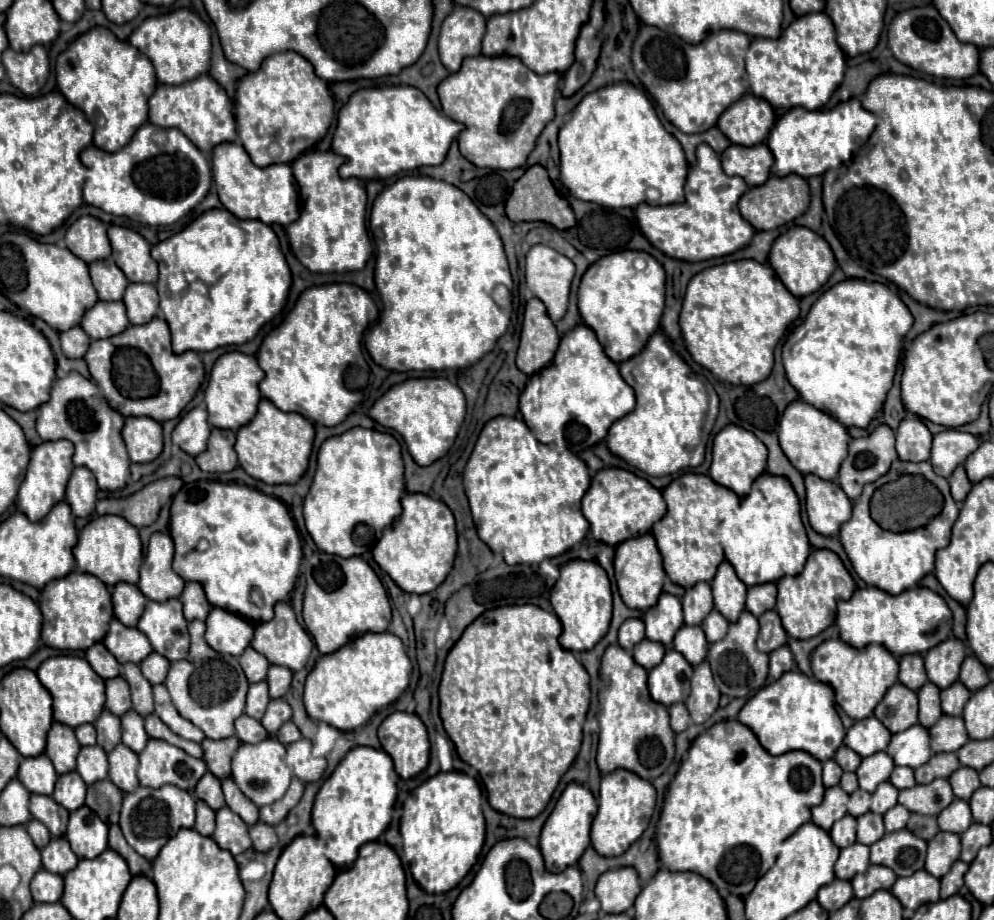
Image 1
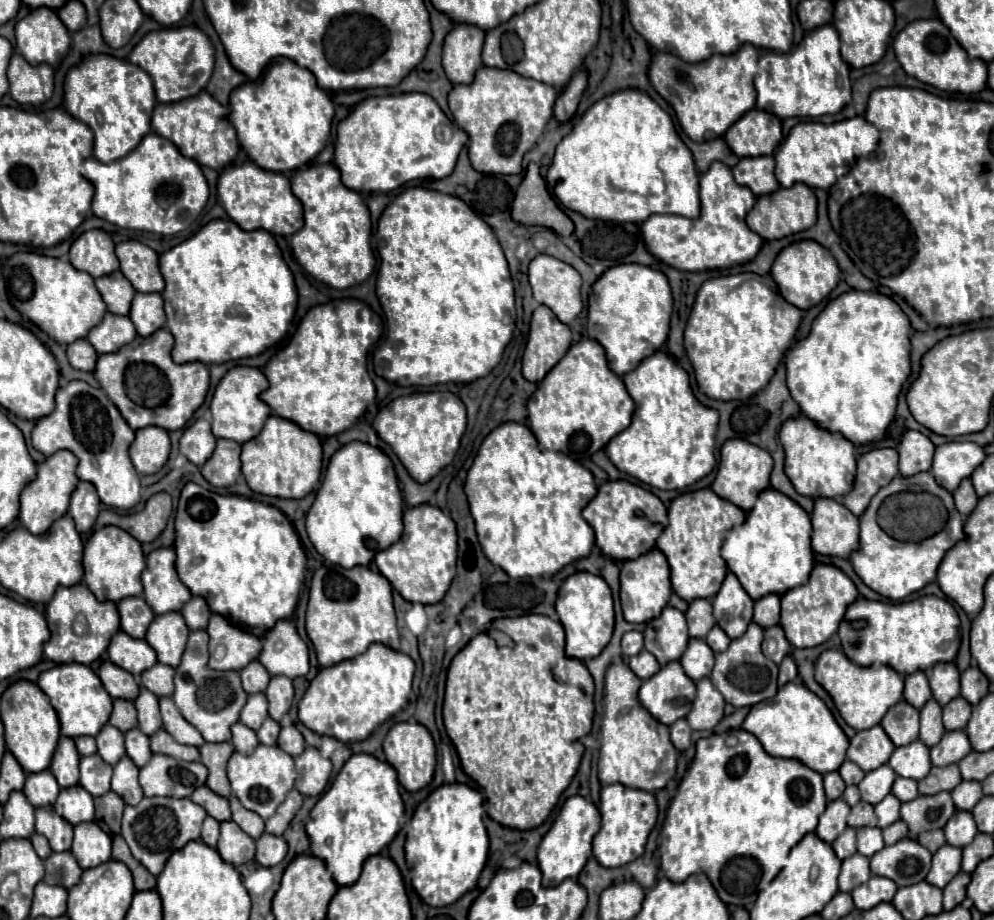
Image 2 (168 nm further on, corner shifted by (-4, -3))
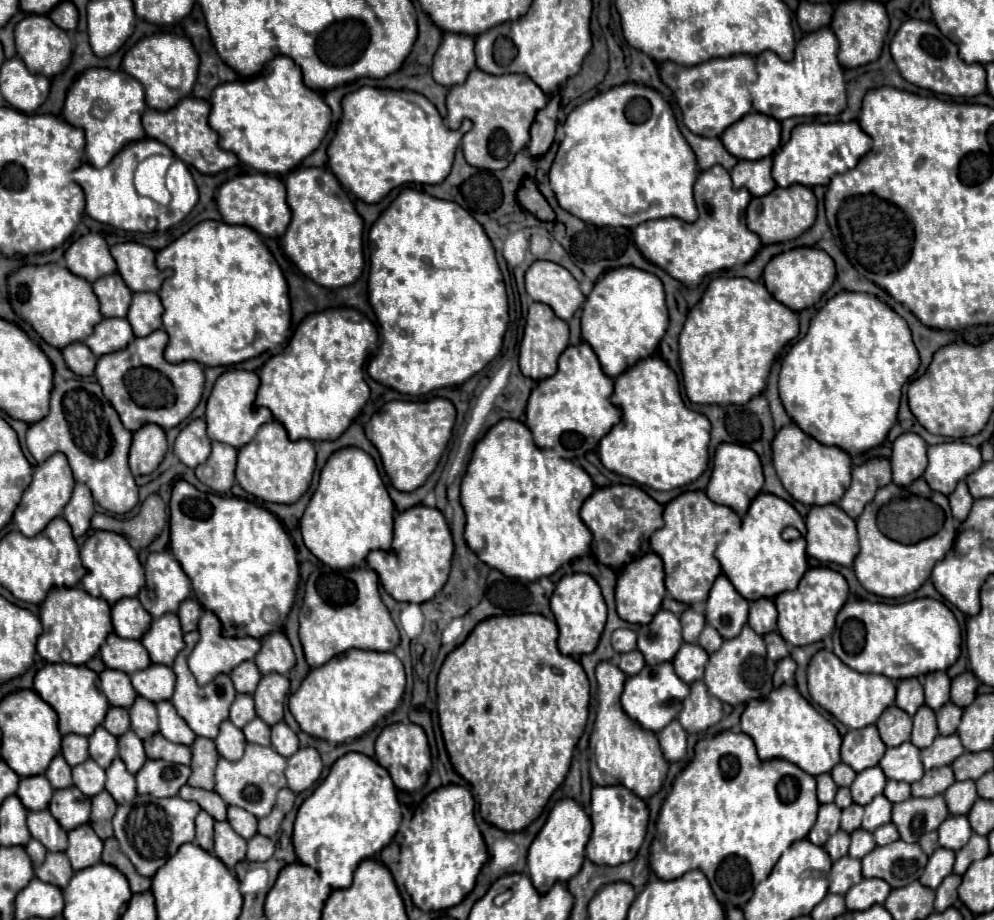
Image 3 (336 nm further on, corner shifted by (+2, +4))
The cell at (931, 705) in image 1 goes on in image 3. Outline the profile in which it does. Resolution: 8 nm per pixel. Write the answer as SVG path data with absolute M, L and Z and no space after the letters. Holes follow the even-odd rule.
M926 704L918 708L914 714L914 728L912 728L912 738L910 742L916 744L918 748L926 748L932 744L932 740L938 736L938 726L936 726L936 714L932 708Z

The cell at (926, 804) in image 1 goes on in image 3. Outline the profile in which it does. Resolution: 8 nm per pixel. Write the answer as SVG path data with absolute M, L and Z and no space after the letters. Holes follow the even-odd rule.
M942 794L930 798L908 798L892 808L892 822L900 832L900 840L918 842L924 832L936 830L948 818L948 806Z

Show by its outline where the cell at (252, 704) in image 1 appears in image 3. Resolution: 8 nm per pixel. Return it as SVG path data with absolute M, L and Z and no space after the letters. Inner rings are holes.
M238 694L232 708L230 708L230 720L238 728L244 728L250 720L256 718L256 706L254 698L250 694Z

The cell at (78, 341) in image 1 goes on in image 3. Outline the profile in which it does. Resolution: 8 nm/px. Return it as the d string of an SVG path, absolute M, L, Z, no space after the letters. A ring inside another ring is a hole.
M84 342L68 344L68 348L62 348L62 354L64 354L64 360L66 360L68 368L74 374L78 374L78 376L90 376L90 374L94 374L96 356L92 354L92 350Z

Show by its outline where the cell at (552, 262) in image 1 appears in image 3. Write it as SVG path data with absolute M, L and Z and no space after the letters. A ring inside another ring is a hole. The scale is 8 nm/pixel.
M536 260L526 270L526 292L532 300L548 304L562 320L570 320L584 304L578 280L564 266L550 260Z

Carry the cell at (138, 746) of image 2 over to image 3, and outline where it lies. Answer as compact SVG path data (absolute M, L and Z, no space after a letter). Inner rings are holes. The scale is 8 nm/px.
M128 730L126 734L122 734L122 736L118 738L118 748L120 748L120 758L124 760L126 768L128 768L132 774L136 774L136 772L142 768L144 760L148 758L146 752L144 752L142 740L140 740L132 730Z

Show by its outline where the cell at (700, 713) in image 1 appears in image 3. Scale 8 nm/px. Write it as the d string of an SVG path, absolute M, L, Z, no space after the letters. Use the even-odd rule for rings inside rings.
M702 680L690 684L690 696L678 714L680 724L686 732L700 732L716 724L722 718L722 702L712 696Z

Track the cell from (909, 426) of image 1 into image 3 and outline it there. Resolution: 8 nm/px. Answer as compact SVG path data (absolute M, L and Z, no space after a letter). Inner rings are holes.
M916 432L900 434L892 444L892 456L890 456L894 482L912 484L916 476L922 476L928 464L926 452L928 452L928 446L922 436L918 436Z

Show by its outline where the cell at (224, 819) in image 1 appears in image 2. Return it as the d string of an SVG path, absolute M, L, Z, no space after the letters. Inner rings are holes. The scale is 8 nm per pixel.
M234 821L220 823L220 839L216 849L220 857L234 867L254 859L254 839L246 835Z

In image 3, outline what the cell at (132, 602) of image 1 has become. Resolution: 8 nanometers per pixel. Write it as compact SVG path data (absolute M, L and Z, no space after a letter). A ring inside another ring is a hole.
M122 598L112 606L112 624L118 636L138 640L150 622L152 616L144 610L138 598Z

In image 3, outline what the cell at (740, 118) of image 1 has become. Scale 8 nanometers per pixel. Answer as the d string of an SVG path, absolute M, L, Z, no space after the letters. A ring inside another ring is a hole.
M748 112L720 136L728 152L742 160L770 156L780 146L780 122L760 112Z

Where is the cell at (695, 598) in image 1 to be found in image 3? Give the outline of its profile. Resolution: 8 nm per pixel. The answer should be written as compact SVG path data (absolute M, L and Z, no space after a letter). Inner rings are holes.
M690 606L690 608L684 610L680 620L682 620L682 636L684 636L684 640L686 642L696 642L700 632L702 632L702 628L704 628L704 624L706 624L704 614Z

